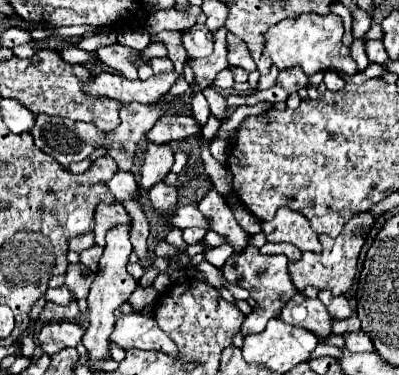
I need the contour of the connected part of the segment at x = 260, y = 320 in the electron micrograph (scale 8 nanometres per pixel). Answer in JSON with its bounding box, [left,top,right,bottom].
[223,246,297,334]

